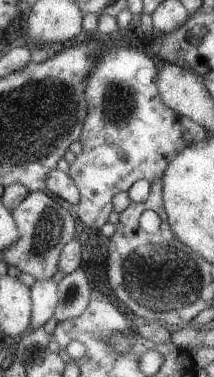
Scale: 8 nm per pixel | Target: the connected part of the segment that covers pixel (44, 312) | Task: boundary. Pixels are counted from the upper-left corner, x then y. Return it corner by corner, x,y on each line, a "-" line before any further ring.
52,279
35,281
31,286
33,311
29,324
30,330
44,326
52,316
58,302
57,283

